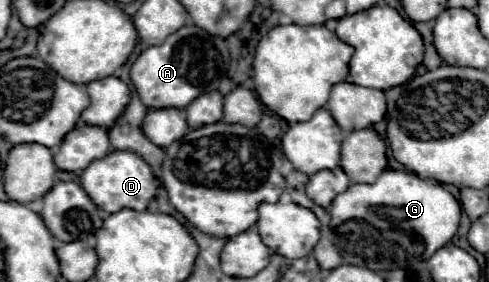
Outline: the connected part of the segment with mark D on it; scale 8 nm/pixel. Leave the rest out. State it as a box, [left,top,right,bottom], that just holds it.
[82,151,158,213]

